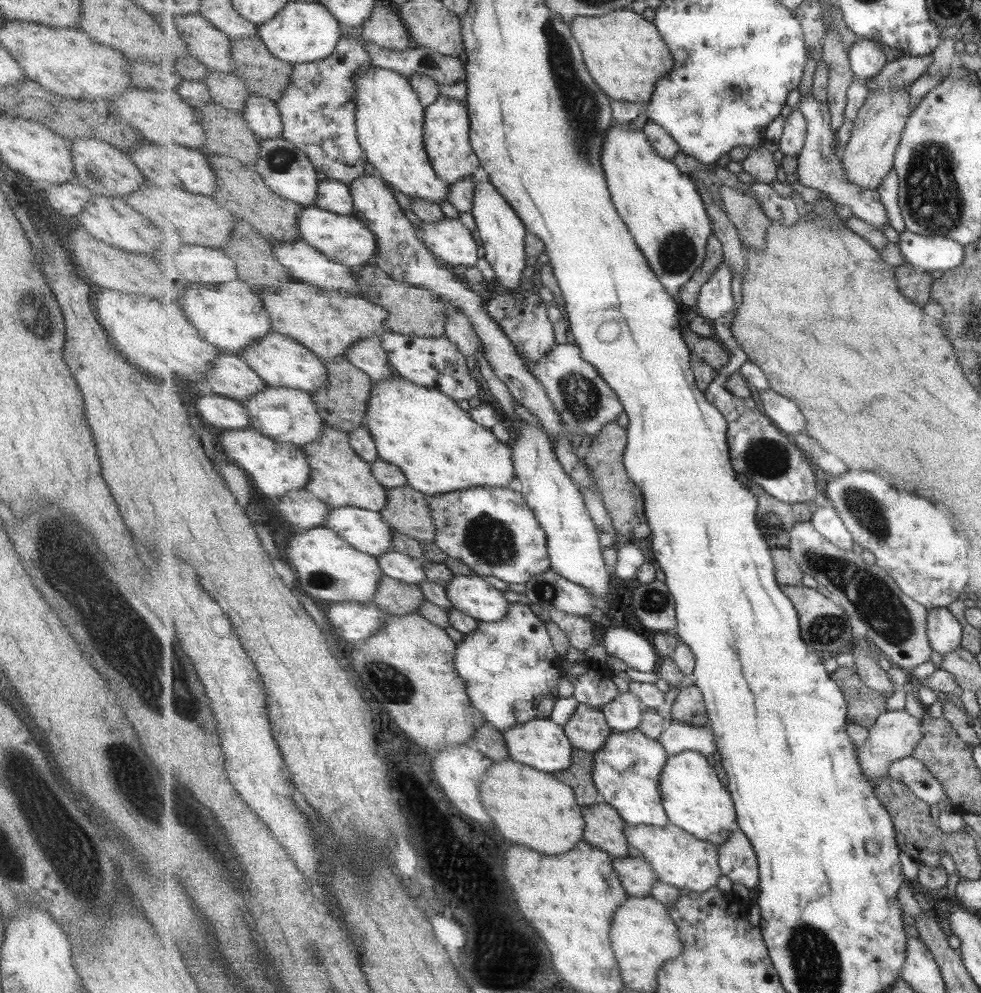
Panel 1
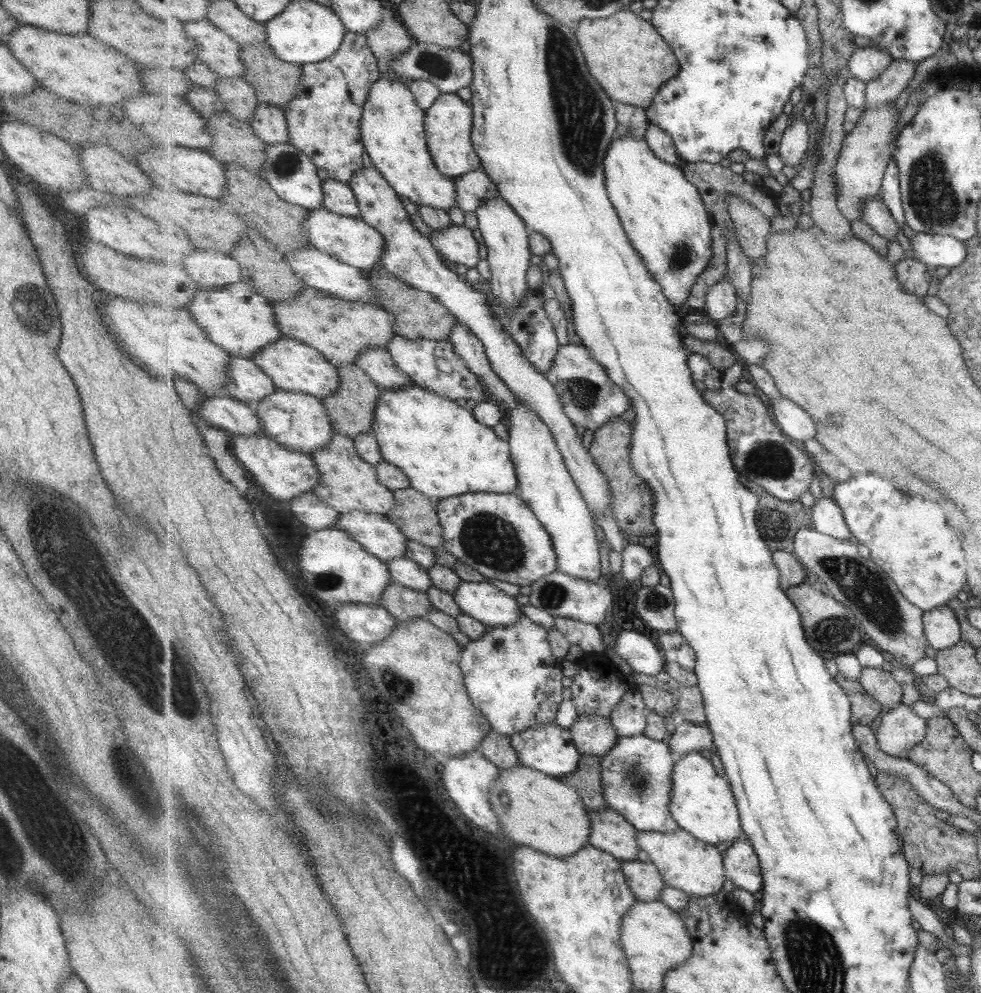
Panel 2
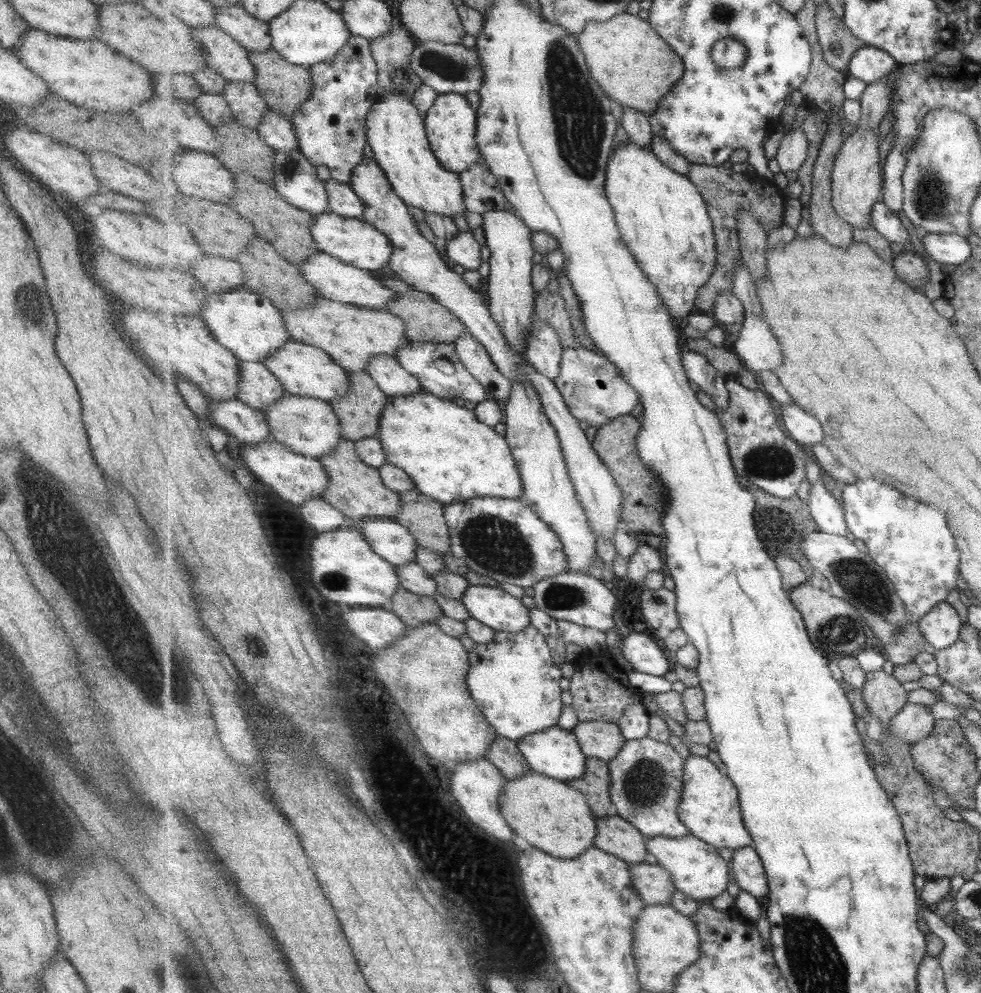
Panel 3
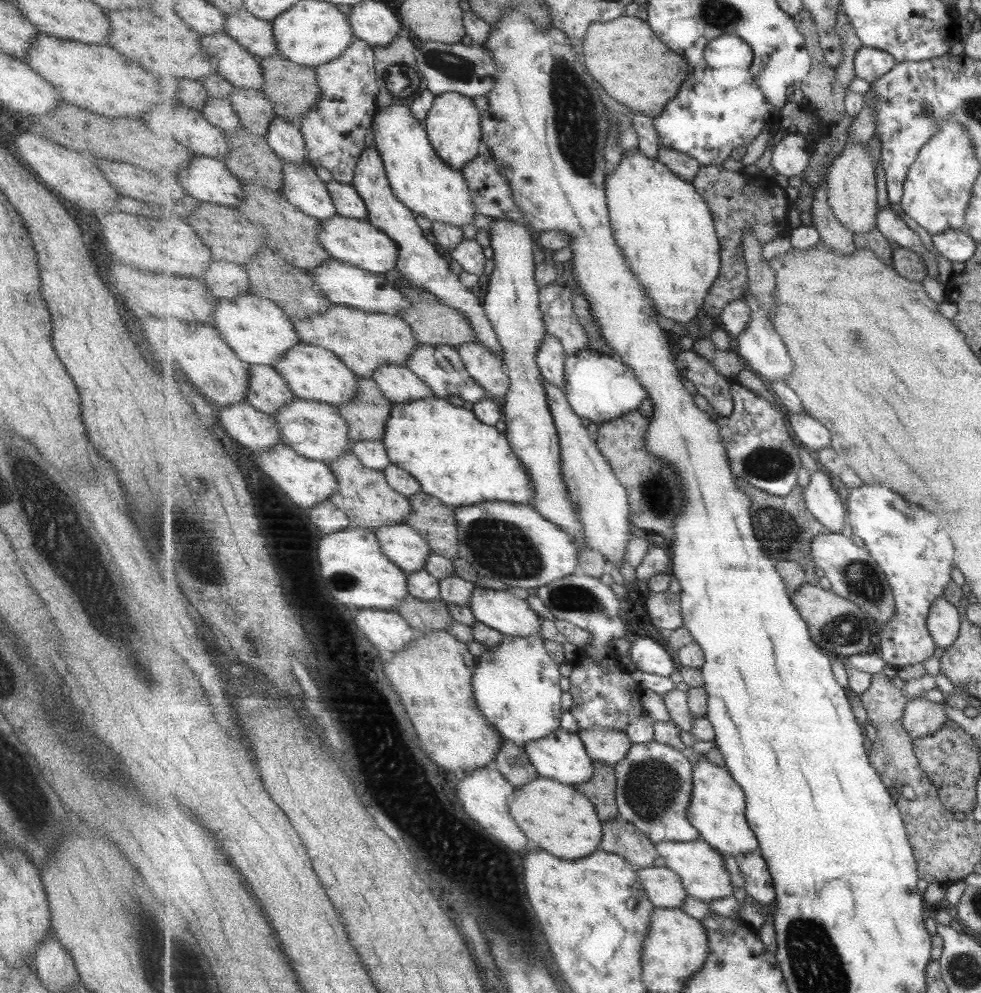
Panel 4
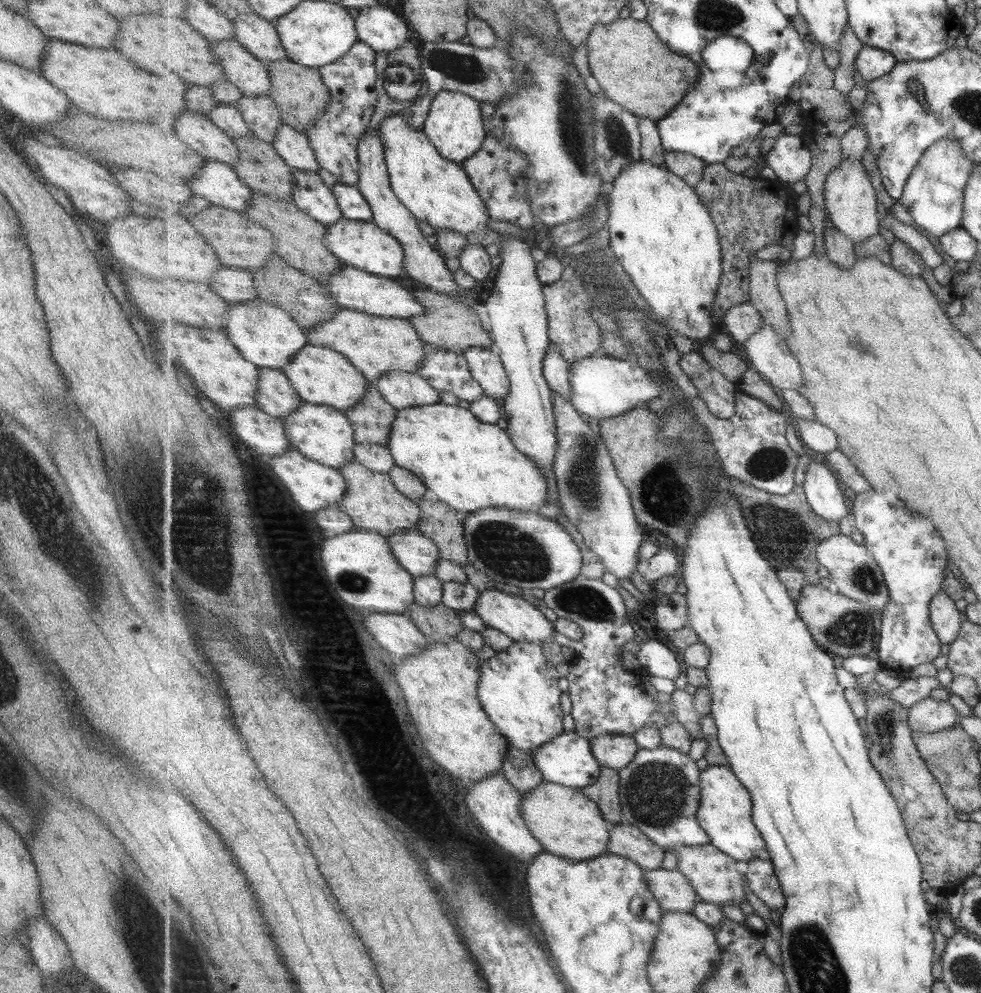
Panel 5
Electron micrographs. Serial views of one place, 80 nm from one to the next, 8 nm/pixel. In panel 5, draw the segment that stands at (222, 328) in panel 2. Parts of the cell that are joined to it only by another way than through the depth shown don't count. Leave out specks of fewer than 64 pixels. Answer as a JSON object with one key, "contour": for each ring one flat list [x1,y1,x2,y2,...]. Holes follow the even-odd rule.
{"contour":[[260,297,231,304,225,329,229,333,229,340,242,352,243,358,263,368,281,370,308,344,307,331,287,309]]}

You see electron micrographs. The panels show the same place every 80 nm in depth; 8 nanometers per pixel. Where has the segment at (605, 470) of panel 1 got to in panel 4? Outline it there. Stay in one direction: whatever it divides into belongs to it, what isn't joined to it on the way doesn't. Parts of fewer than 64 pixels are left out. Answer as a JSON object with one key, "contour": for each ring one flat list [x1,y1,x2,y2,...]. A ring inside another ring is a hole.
{"contour":[[635,410,618,419,599,425,598,447,603,456,610,461,615,476,622,481,630,495,630,521,634,526,649,533,656,533,671,541,674,540,674,522,682,511,686,496,674,468,663,460,650,454,646,447,650,417]]}

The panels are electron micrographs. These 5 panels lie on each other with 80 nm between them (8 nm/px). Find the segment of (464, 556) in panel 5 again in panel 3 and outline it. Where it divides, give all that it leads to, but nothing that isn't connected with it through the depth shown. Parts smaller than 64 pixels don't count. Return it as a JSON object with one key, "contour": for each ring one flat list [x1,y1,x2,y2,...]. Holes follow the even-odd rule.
{"contour":[[419,489,400,493,402,511,394,520,410,528,420,546,439,554,451,551,451,535,445,518,446,505,425,496]]}

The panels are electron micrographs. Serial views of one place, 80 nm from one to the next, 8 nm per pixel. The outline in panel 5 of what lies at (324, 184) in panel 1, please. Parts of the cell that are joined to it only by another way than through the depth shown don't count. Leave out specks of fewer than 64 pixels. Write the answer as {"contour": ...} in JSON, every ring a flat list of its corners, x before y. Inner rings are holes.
{"contour":[[337,182,333,190,344,218,367,222,374,221,371,205,357,186,347,186]]}

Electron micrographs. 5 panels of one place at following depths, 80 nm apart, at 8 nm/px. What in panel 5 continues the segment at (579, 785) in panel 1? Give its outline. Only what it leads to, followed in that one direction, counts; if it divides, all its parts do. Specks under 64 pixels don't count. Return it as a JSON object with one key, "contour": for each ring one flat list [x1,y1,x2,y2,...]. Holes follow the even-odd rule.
{"contour":[[602,766,599,780,595,784,581,789,585,796,590,797,592,801,598,804,602,815,610,824,625,821,623,818,622,800,620,799,620,771,615,769]]}

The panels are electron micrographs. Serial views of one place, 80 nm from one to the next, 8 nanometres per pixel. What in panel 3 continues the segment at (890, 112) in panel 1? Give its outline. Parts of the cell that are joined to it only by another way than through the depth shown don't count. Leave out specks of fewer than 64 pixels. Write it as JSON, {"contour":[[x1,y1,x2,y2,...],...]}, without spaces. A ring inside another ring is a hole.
{"contour":[[856,129,844,141,832,175,832,203,837,214,854,228,869,228,873,224,874,204,882,197,884,170,881,170,881,132,878,129]]}

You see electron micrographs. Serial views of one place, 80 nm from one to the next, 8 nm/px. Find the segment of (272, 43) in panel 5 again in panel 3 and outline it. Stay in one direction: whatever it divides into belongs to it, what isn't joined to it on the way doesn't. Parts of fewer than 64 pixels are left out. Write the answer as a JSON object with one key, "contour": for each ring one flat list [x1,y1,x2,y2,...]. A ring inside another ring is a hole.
{"contour":[[240,3,217,8,216,26,231,34,249,52,273,49,270,23,251,16]]}

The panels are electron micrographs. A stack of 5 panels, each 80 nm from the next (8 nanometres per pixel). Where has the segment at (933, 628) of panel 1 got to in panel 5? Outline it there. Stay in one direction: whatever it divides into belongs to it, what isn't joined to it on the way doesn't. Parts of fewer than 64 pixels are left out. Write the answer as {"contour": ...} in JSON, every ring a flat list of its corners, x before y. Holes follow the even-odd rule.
{"contour":[[942,590,934,596,930,604,930,619,941,643,950,646,958,640,963,618,959,608,955,606,955,600,945,591]]}

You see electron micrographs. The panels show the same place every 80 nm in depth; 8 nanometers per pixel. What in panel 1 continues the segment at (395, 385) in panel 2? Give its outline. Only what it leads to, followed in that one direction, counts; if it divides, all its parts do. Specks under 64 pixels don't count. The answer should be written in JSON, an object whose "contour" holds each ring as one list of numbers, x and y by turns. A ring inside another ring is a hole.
{"contour":[[375,335,355,341,346,350,346,356,373,381,401,377,392,367,386,349,382,347,381,336]]}

